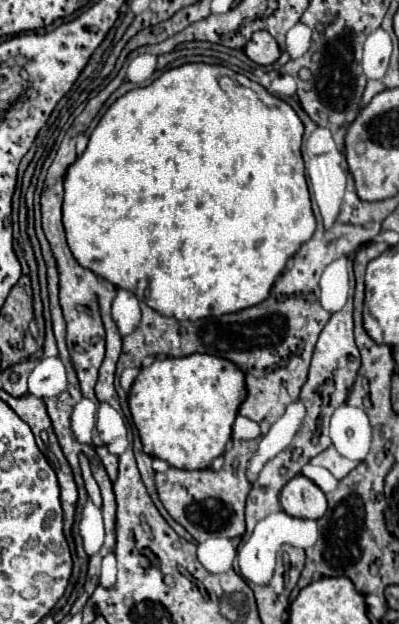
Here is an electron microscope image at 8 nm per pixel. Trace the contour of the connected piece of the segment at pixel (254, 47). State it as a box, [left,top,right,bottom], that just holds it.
[244,31,280,65]

